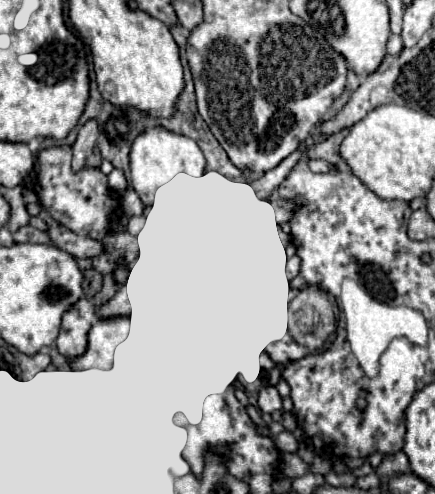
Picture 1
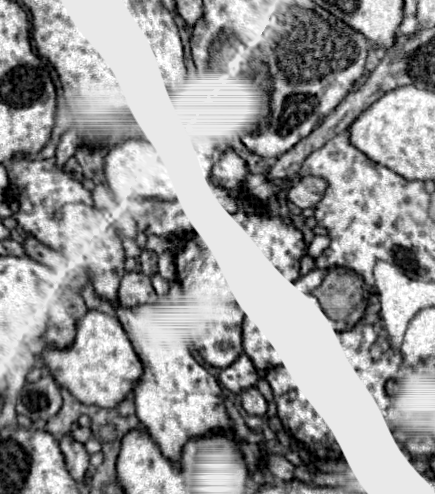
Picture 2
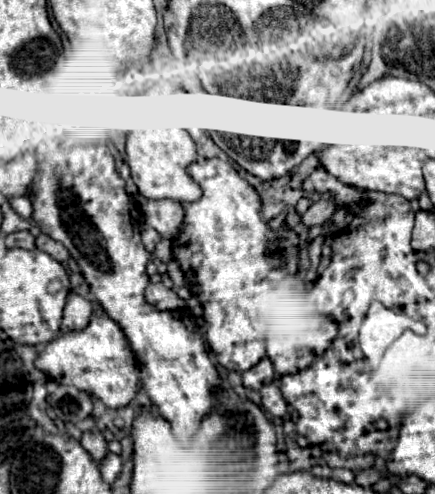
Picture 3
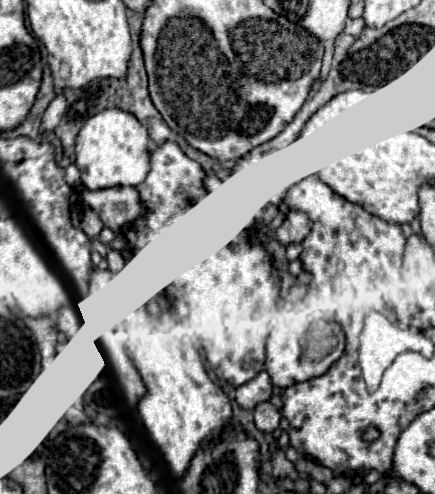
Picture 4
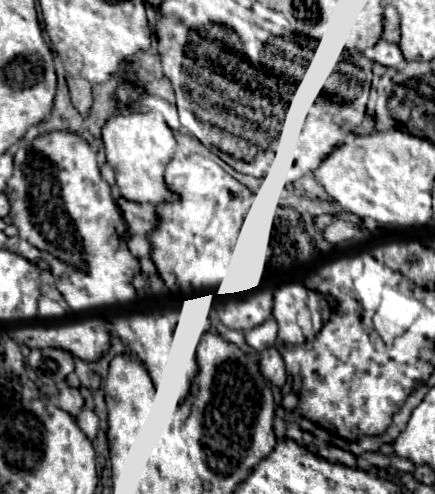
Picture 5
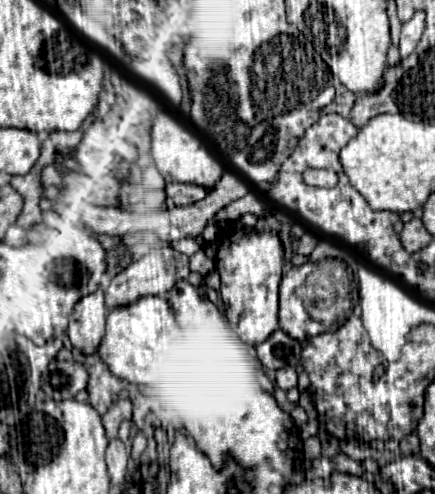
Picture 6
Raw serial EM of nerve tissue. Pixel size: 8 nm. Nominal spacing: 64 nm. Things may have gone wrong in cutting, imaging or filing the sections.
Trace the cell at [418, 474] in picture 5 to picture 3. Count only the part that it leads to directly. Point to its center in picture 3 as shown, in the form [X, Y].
[413, 486]

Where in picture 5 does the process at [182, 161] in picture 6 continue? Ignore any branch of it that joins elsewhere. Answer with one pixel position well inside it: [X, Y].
[137, 149]

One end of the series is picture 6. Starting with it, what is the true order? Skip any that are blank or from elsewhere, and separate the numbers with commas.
6, 1, 2, 4, 3, 5

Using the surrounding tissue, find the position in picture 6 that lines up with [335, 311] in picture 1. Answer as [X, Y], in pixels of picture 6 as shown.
[353, 285]

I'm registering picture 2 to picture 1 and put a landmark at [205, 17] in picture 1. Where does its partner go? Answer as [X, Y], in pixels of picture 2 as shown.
[212, 18]

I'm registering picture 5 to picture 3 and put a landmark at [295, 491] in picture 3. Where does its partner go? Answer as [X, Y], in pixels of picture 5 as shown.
[288, 470]

